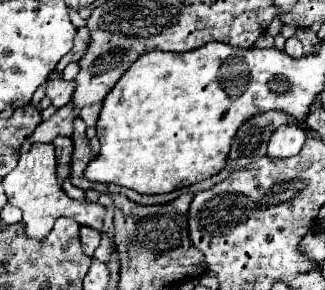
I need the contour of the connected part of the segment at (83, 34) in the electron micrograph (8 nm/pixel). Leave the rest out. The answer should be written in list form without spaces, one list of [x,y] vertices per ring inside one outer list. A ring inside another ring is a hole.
[[[87,27],[79,29],[79,31],[77,31],[77,39],[75,39],[75,49],[71,49],[71,53],[67,53],[67,55],[59,61],[57,71],[61,73],[61,71],[71,63],[71,61],[79,61],[79,59],[87,53],[89,41],[91,41],[91,33],[89,33],[89,29],[87,29]]]

